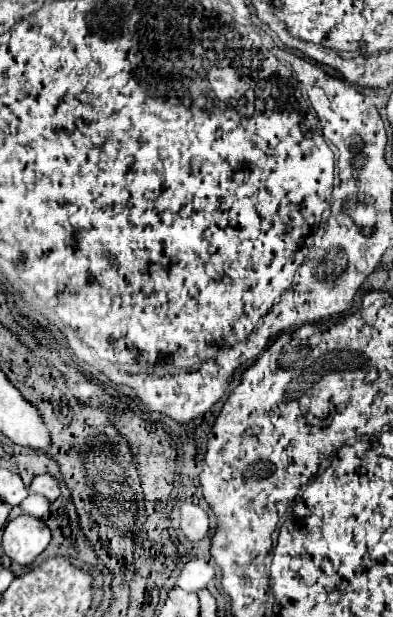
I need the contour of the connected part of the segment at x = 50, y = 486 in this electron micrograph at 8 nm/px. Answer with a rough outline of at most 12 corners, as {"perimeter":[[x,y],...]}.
{"perimeter":[[38,475],[28,491],[54,501],[60,493],[52,475]]}

